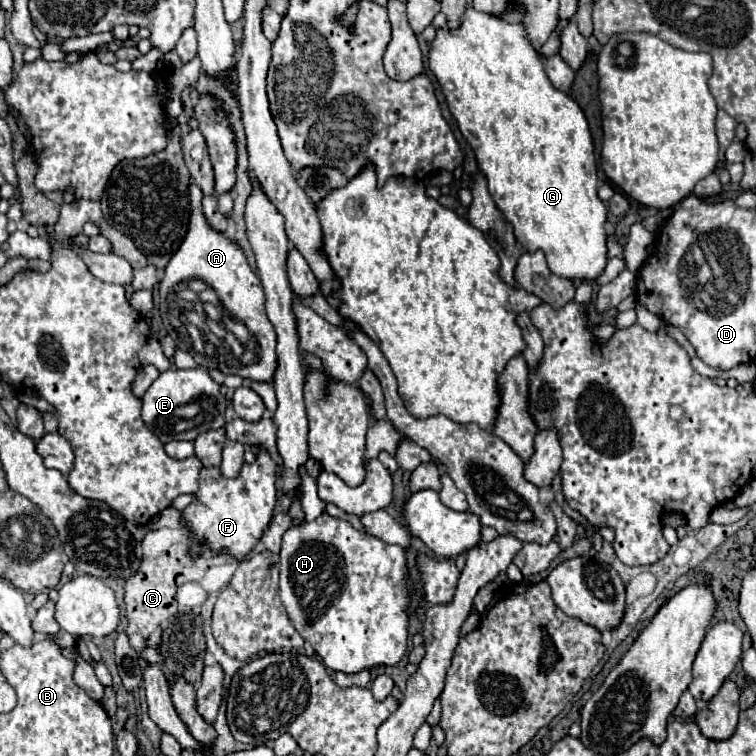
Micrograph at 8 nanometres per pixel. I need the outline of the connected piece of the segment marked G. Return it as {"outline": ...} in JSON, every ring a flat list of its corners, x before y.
{"outline":[[468,6,464,12,464,18,460,22,460,26,456,28,442,28,436,30,436,40,430,42,428,48,428,66,432,70,432,74,436,76,436,80,442,86,442,94,446,98,448,110,450,114,456,118,458,128,462,132,462,136,466,138,466,142,472,146,476,162,480,172,486,176,488,182,488,192,492,196,492,200,496,202,496,208,504,214,504,218,512,224,514,228,514,236,516,240,528,250,542,250,546,254,546,262,548,268,556,274,556,276,564,276,564,278,580,278,580,280,596,280,604,266,606,266,606,230,604,230,604,222,606,222,606,206,604,202,596,196,596,188,598,188,598,176,596,176,596,158,594,158,594,146,592,146,592,136,588,130,588,122,584,112,580,110,580,106,564,92,556,90,546,72,544,72,544,64,538,56,538,52,534,50,532,42,526,38,526,30,522,24,510,24,506,22,502,16,494,16,488,12,478,12,474,6]]}

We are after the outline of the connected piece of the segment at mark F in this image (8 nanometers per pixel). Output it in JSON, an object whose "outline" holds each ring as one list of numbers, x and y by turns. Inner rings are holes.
{"outline":[[260,448,252,464,244,462,236,478,224,478,220,468,202,468,196,498,182,510,188,538,194,546,204,546,216,554,228,552,238,562,248,560,262,536,268,532,276,506,276,466,270,452]]}

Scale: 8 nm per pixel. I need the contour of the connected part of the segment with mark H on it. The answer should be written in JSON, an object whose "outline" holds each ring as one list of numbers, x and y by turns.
{"outline":[[326,512,314,522,292,526,282,536,280,550,280,596,298,634,314,648,326,668,356,674,364,668,396,666,408,652,408,620,412,584,408,582,406,554,400,546,386,544,366,532,336,520]]}

